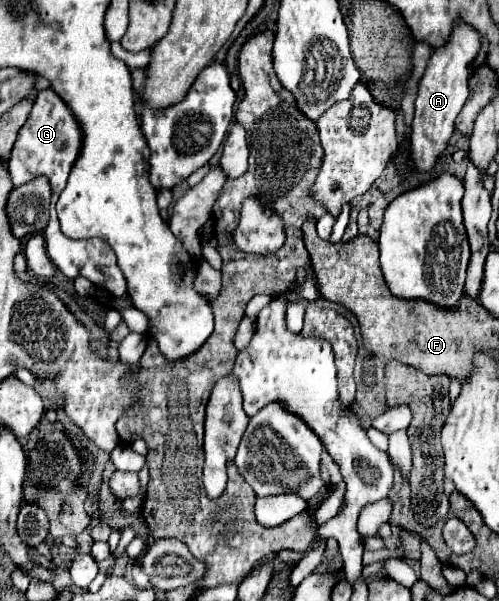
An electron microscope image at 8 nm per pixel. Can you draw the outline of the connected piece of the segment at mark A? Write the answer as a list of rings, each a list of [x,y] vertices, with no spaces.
[[[454,21],[454,31],[450,37],[432,49],[428,59],[424,77],[418,85],[418,97],[414,103],[414,121],[412,121],[412,159],[420,171],[428,171],[434,167],[438,155],[446,149],[446,143],[454,131],[454,121],[468,99],[468,77],[470,63],[478,55],[478,47],[482,47],[482,37],[478,31],[466,21]]]

